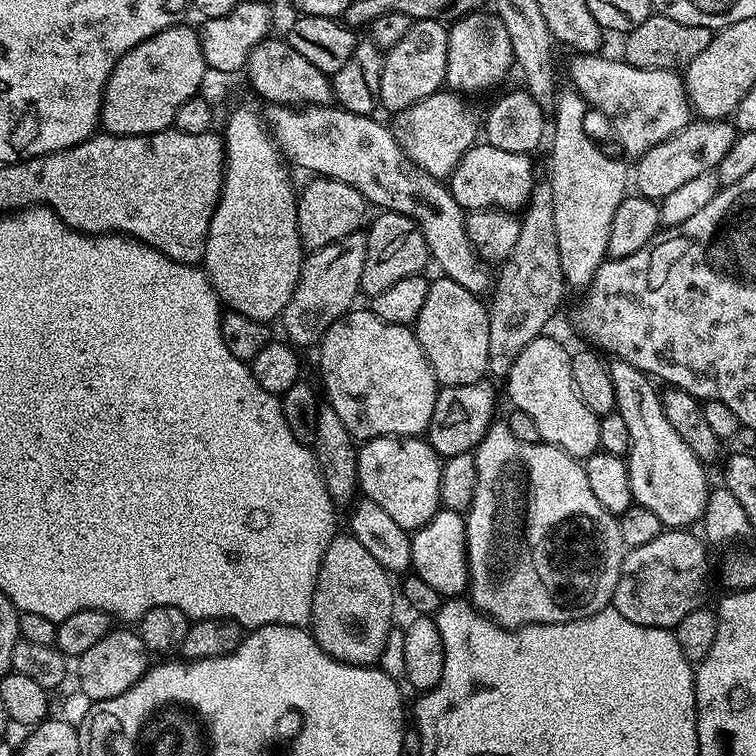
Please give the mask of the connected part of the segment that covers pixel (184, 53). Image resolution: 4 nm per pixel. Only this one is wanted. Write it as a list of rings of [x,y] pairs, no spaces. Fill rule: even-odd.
[[[177,22],[171,28],[163,28],[158,34],[138,42],[114,66],[104,87],[104,100],[100,104],[100,123],[109,136],[149,136],[155,132],[169,131],[175,125],[178,106],[201,91],[206,65],[202,58],[200,34],[195,27],[187,28]]]

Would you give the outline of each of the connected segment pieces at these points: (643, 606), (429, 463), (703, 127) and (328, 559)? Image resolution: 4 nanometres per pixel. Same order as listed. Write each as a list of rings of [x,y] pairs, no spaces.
[[[665,530],[651,542],[625,551],[611,602],[611,607],[622,614],[622,618],[630,618],[630,622],[638,622],[638,626],[672,630],[686,614],[705,607],[709,549],[694,533],[692,530]]]
[[[379,436],[359,445],[359,491],[367,499],[378,502],[398,526],[405,530],[420,528],[440,511],[440,479],[442,457],[431,447],[427,439],[419,436]]]
[[[727,119],[722,120],[701,120],[689,122],[676,132],[668,140],[658,142],[658,146],[650,146],[634,164],[634,188],[639,195],[648,200],[662,201],[682,182],[690,182],[690,178],[698,178],[698,174],[712,172],[726,158],[726,150],[738,135],[735,123]]]
[[[350,534],[333,536],[330,546],[326,546],[326,554],[320,563],[320,573],[312,603],[310,631],[320,649],[333,656],[335,660],[341,660],[343,664],[375,665],[380,655],[384,653],[386,638],[394,631],[392,580],[390,573],[363,548],[358,538]]]

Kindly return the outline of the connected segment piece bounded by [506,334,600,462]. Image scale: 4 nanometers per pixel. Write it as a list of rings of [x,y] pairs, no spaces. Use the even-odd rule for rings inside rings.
[[[542,334],[518,354],[514,366],[510,366],[506,383],[511,407],[522,414],[530,414],[538,426],[541,441],[561,448],[566,454],[583,462],[600,451],[598,426],[600,417],[594,415],[590,406],[582,402],[574,386],[572,352],[564,349],[554,337]]]

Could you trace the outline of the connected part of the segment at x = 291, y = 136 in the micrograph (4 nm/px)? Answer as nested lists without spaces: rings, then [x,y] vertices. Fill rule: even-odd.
[[[268,104],[266,110],[268,130],[289,165],[297,164],[298,167],[312,172],[308,174],[315,174],[317,177],[329,176],[331,180],[346,182],[354,186],[354,190],[358,190],[358,194],[362,194],[369,205],[377,204],[377,209],[413,217],[426,238],[429,257],[441,268],[439,271],[443,275],[458,282],[458,286],[466,286],[466,290],[471,292],[484,294],[487,288],[489,291],[490,280],[488,284],[488,276],[484,273],[485,265],[480,259],[480,253],[470,242],[470,234],[466,230],[465,208],[455,200],[451,187],[443,179],[426,174],[418,167],[410,167],[387,123],[379,124],[375,115],[354,114],[339,106]]]

